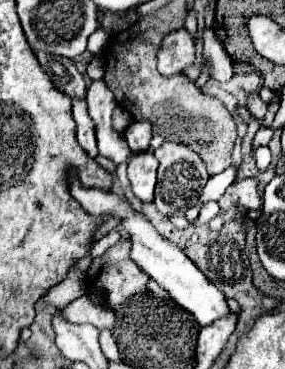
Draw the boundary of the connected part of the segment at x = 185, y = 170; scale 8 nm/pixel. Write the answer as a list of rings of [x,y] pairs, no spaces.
[[[163,143],[159,149],[153,151],[153,155],[159,159],[159,171],[157,171],[157,187],[155,187],[155,207],[163,215],[171,213],[185,213],[193,203],[197,203],[209,175],[205,171],[205,163],[197,153],[193,153],[183,143]]]

